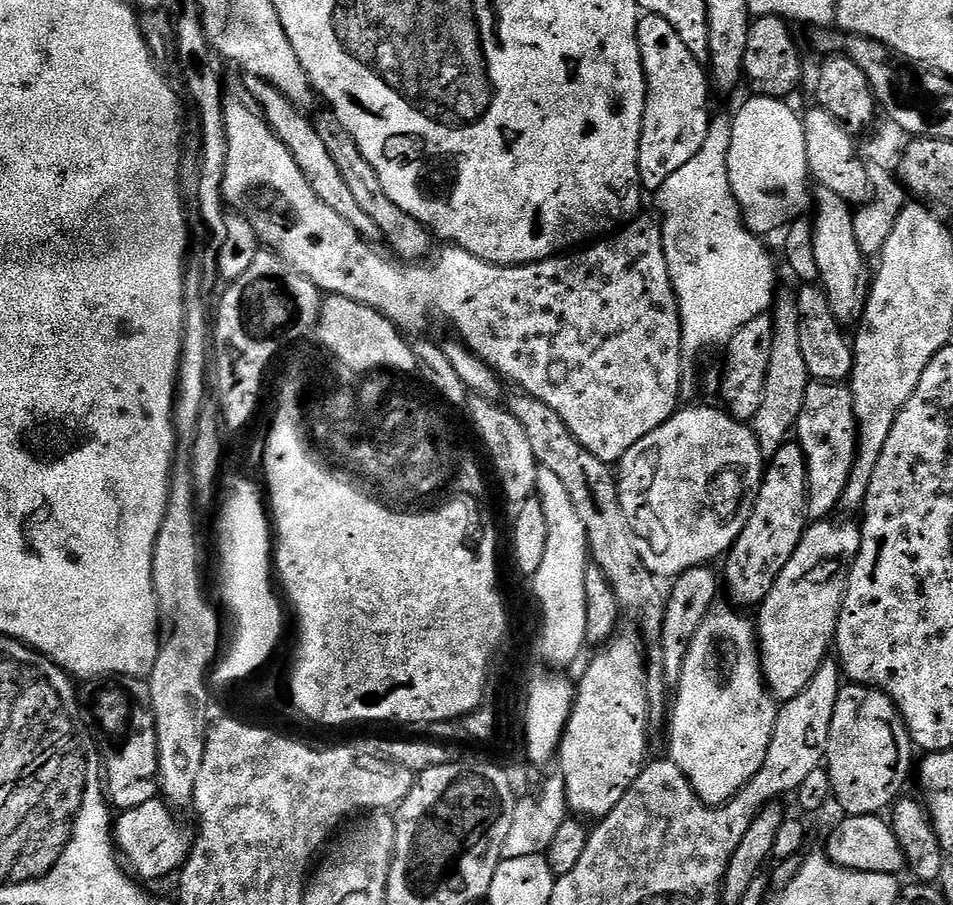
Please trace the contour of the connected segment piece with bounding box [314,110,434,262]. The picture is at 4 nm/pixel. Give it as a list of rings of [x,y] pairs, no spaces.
[[[324,110],[320,117],[315,117],[314,123],[318,135],[322,137],[322,142],[326,142],[326,150],[330,150],[330,158],[334,158],[338,170],[342,170],[342,178],[358,202],[359,208],[378,226],[381,237],[385,241],[388,239],[389,246],[387,245],[387,247],[403,261],[423,261],[433,251],[433,233],[429,232],[422,222],[418,222],[418,218],[406,214],[406,210],[402,210],[402,206],[394,206],[390,194],[386,194],[386,190],[382,190],[382,182],[378,182],[378,174],[374,170],[374,166],[370,166],[370,162],[366,162],[366,158],[362,158],[362,150],[358,150],[358,142],[354,142],[351,134],[344,129],[335,112]]]

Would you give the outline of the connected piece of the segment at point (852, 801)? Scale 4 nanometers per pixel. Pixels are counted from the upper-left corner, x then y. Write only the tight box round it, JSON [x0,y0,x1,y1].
[826,683,914,816]

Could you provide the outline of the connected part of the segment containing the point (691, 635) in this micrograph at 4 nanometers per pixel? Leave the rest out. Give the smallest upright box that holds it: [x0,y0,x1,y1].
[658,567,722,682]

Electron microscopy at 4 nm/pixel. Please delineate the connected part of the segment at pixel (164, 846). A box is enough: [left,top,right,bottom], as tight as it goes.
[114,798,194,881]

